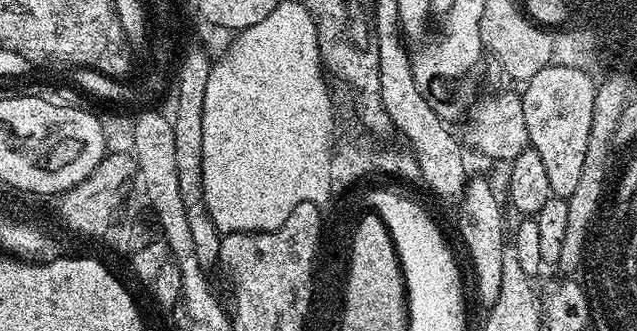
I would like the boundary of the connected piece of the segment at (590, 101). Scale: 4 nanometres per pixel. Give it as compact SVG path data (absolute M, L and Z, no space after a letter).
M574 67L543 68L528 79L520 90L530 146L540 152L544 160L548 184L552 184L555 198L572 198L584 168L584 152L588 152L588 132L592 132L592 112L598 92L590 73L589 69Z

